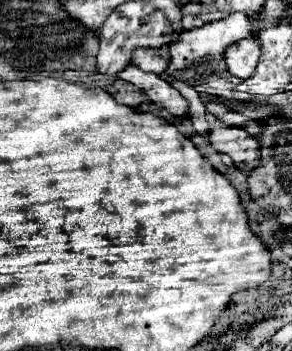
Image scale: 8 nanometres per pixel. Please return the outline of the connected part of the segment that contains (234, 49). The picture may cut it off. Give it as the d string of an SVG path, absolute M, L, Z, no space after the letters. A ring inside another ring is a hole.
M253 37L237 41L235 45L229 45L225 53L227 71L239 79L247 79L255 71L259 53L261 53L259 43Z

